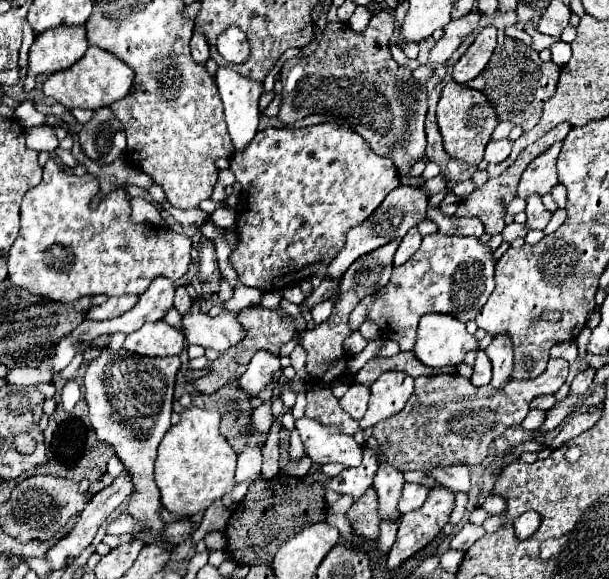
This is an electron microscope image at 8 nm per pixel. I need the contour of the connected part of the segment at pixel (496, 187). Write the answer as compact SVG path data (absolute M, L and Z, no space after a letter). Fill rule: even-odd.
M562 123L560 127L554 127L552 131L548 131L548 135L544 135L544 137L540 137L536 143L532 143L528 149L524 149L512 167L508 167L508 169L506 169L502 175L498 175L496 179L488 179L482 187L474 189L474 193L470 193L466 199L462 199L462 201L458 203L456 217L478 217L478 219L484 223L484 229L486 229L488 235L502 233L502 229L504 229L504 217L506 217L506 207L508 207L508 203L516 197L516 187L518 187L518 181L520 181L524 169L528 167L528 163L530 163L532 159L536 159L538 155L542 155L542 153L544 153L546 149L550 149L556 141L562 141L562 139L568 135L570 129L572 129L570 123Z

